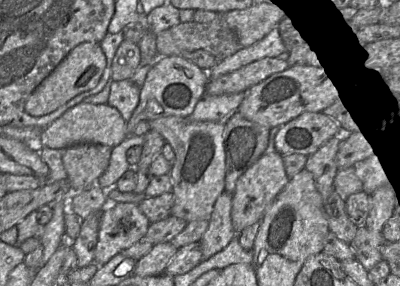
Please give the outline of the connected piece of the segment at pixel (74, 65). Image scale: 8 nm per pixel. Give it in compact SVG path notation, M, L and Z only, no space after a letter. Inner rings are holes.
M83 42L77 45L31 93L26 100L24 112L40 117L55 111L75 96L93 89L105 67L106 57L99 43Z

